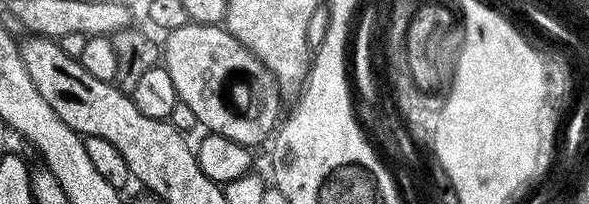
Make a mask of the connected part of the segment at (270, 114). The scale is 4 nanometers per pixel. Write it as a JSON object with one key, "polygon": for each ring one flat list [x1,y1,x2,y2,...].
{"polygon":[[188,24,170,31,166,37,168,37,167,43,164,41,161,46,162,65,167,67,169,76,173,76,173,88,179,94,180,103,182,103,184,107,187,105,188,108,191,109,192,116,204,126,204,131,213,134,220,134,221,136,225,136,229,140,233,140,237,144,241,144,248,148,255,148,255,145,257,145,258,142,265,141,267,137,268,141,268,139,272,137,273,131,276,129,277,123,281,118,281,113,279,114,279,101,281,101,279,83,275,81,275,76,272,74,271,69,264,66,263,62,254,54,253,51,249,48,245,48,245,44,241,44,236,40,233,35,231,35,231,31,224,28,222,25]]}

